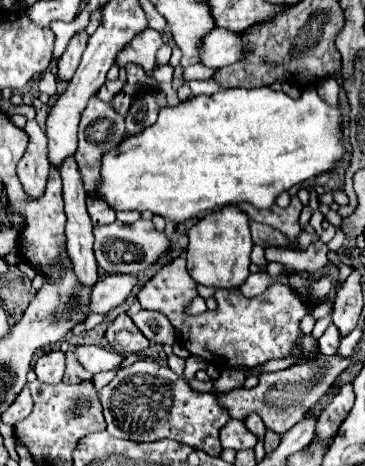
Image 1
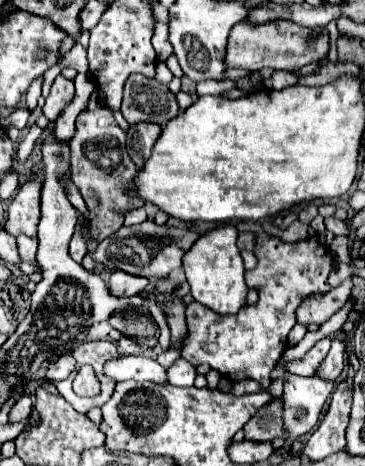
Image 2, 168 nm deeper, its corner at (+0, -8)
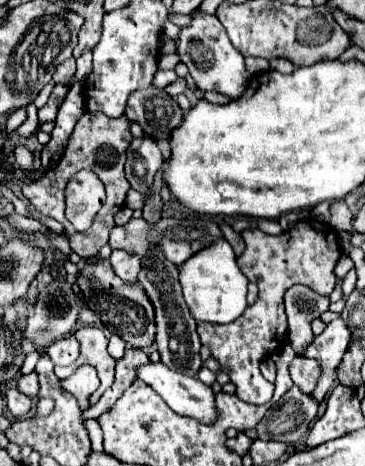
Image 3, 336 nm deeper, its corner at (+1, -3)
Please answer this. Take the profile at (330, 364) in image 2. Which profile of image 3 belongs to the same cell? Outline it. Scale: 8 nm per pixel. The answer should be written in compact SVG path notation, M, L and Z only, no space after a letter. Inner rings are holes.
M295 357L293 363L289 365L289 373L291 373L291 379L293 383L301 389L301 391L307 391L311 393L317 385L317 379L319 379L319 373L321 373L321 367L315 359L307 359L307 357Z

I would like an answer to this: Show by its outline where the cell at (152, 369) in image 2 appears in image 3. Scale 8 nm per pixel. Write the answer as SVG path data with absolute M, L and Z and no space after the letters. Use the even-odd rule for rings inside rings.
M149 363L139 367L137 371L139 379L143 379L147 385L151 385L161 399L177 413L183 417L191 417L203 425L215 423L217 421L217 407L215 407L215 393L211 393L211 387L201 383L199 379L187 377L187 375L177 375L177 371L171 371L169 367L165 367L163 363Z

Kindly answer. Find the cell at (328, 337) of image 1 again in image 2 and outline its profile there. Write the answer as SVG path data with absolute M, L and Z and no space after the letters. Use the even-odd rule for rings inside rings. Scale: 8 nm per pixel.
M324 338L324 340L316 342L314 348L302 360L290 362L288 370L298 376L314 376L314 372L318 370L318 364L322 364L328 350L330 350L330 338Z

